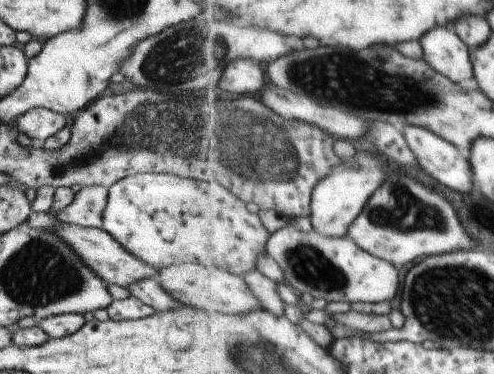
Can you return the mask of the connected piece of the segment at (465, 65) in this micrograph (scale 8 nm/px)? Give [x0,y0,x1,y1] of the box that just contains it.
[422,26,475,84]

